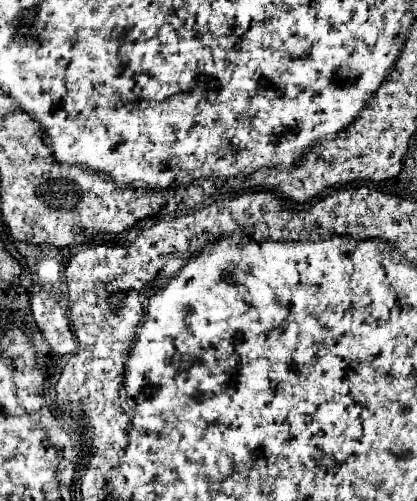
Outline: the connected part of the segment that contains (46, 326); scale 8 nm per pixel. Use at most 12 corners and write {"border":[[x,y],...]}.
{"border":[[46,290],[32,314],[54,354],[76,350],[66,308]]}

